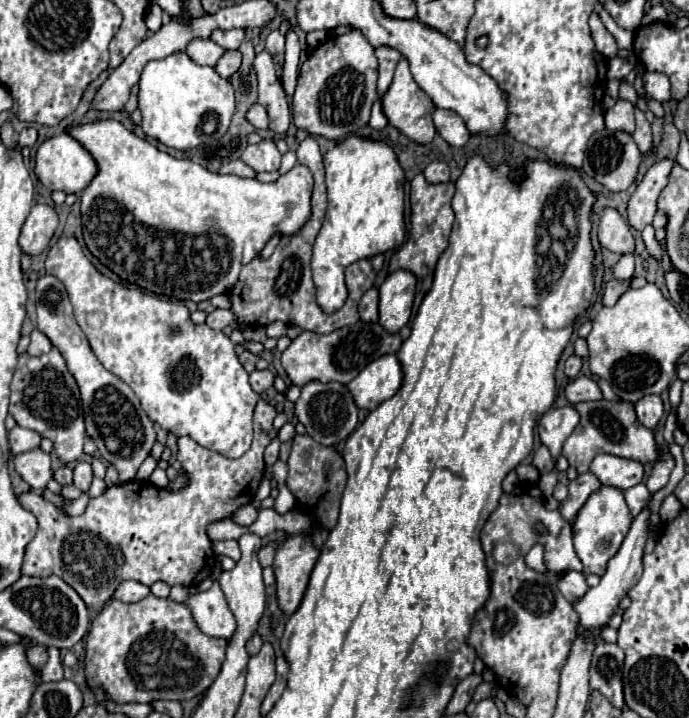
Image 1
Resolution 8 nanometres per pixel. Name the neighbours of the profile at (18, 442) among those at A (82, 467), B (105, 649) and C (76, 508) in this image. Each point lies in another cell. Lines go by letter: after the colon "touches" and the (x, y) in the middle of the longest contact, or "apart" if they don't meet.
A: apart
B: apart
C: apart

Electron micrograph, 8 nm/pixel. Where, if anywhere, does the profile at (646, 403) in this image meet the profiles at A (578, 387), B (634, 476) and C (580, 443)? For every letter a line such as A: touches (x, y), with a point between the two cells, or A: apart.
A: apart
B: apart
C: touches (638, 419)

